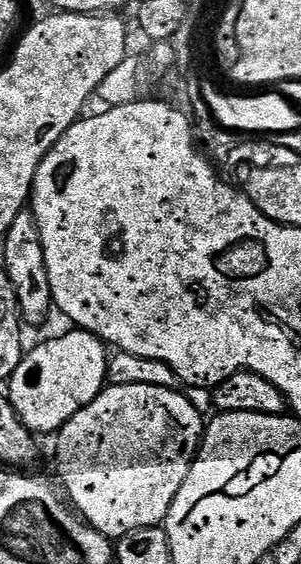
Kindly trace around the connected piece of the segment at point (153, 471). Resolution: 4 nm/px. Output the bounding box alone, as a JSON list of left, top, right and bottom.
[56,384,206,540]

